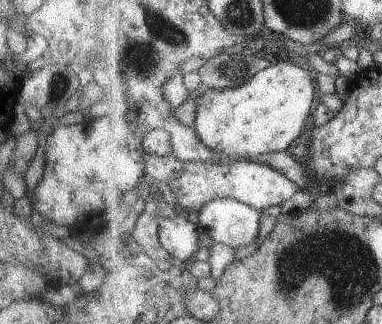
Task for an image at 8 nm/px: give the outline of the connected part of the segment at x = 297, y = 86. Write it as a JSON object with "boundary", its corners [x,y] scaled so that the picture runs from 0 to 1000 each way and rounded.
{"boundary":[[[728,176],[715,188],[715,204],[675,222],[652,253],[620,272],[545,275],[521,293],[510,315],[516,327],[508,392],[524,435],[558,466],[647,491],[757,460],[762,444],[801,407],[809,358],[819,346],[825,290],[835,287],[825,244],[814,241],[819,228],[804,219],[796,191],[788,207],[783,198],[780,182]]]}

